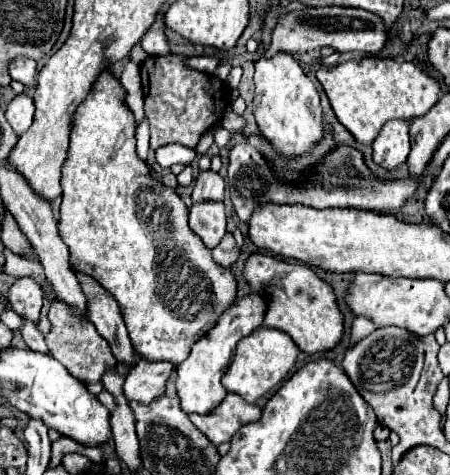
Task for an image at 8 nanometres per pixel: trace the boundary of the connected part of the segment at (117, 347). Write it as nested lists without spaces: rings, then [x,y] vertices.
[[[77,275],[83,293],[89,301],[89,317],[93,325],[97,327],[97,333],[103,335],[103,339],[113,347],[113,355],[117,355],[117,363],[125,367],[135,365],[133,347],[123,323],[123,317],[119,313],[119,305],[115,299],[103,291],[89,275]]]

